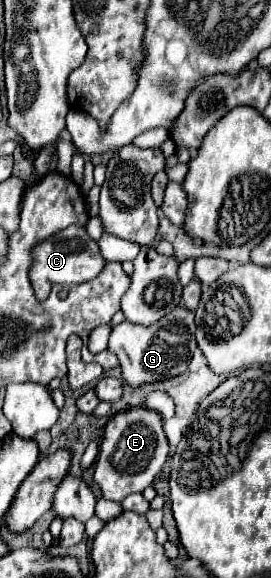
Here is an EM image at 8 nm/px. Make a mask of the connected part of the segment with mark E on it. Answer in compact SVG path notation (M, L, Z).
M131 407L123 413L117 413L103 429L103 439L99 445L99 457L93 463L93 481L103 493L103 499L121 503L131 493L143 493L169 455L169 443L163 431L163 421L155 411L141 407Z

